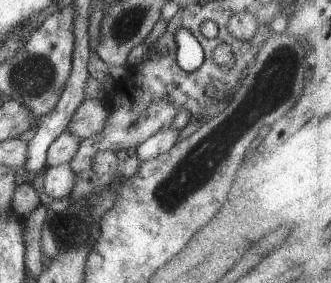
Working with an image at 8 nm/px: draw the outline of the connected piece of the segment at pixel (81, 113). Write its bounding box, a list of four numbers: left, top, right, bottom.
[66,99,107,140]

